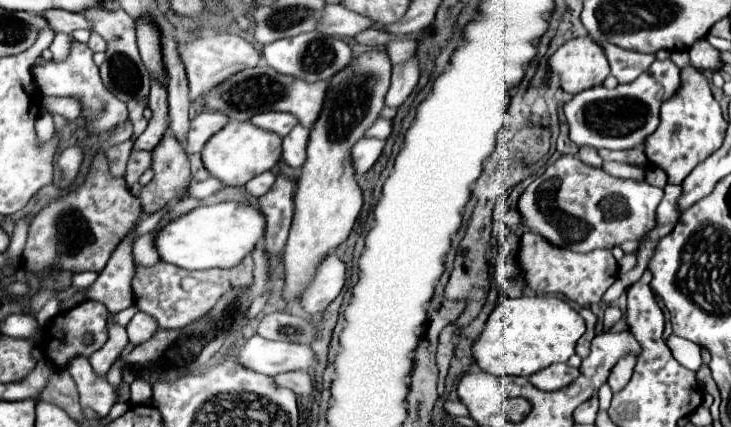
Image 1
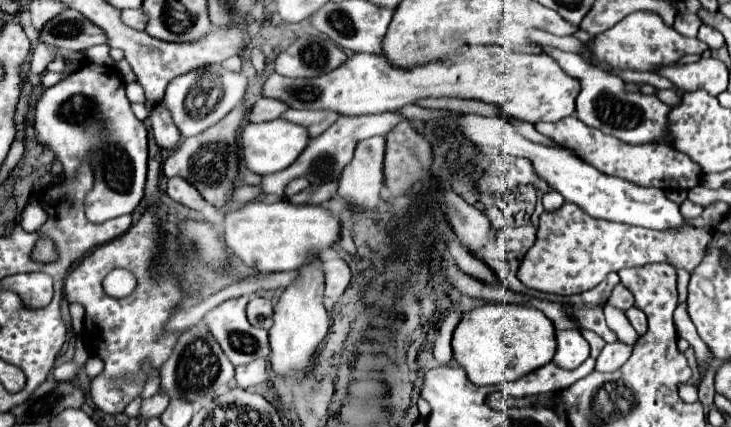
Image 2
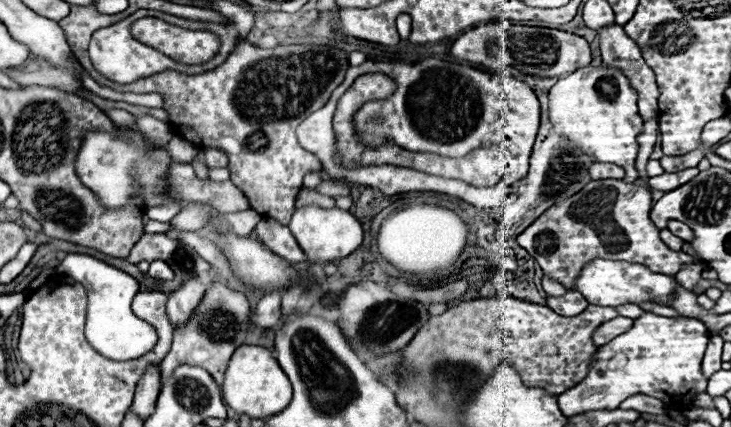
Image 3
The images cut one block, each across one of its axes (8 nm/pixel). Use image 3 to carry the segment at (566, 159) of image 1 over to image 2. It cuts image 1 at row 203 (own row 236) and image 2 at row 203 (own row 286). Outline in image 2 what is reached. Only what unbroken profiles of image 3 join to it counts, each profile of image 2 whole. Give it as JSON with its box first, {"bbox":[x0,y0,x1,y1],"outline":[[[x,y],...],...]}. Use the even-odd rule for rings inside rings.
{"bbox":[518,202,712,294],"outline":[[[566,202],[556,212],[540,216],[536,244],[526,252],[518,278],[534,290],[552,294],[578,294],[598,286],[610,272],[622,268],[666,262],[676,270],[694,272],[702,262],[702,252],[712,238],[712,228],[678,228],[678,230],[646,230],[630,224],[590,218],[576,204]]]}

